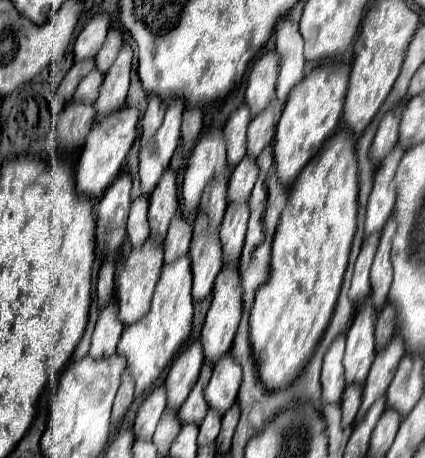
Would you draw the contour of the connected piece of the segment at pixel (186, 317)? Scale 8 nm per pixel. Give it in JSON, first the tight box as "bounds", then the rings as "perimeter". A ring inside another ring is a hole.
{"bounds":[118,256,192,394],"perimeter":[[[182,256],[172,264],[164,264],[162,276],[156,284],[154,298],[150,312],[124,328],[122,338],[118,342],[118,354],[128,360],[128,370],[136,382],[136,394],[142,394],[150,390],[150,386],[160,378],[162,370],[168,366],[168,362],[176,356],[180,346],[186,342],[192,330],[192,272],[190,272],[190,258]]]}

